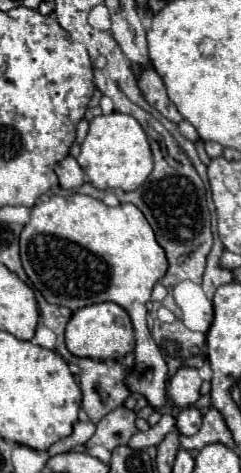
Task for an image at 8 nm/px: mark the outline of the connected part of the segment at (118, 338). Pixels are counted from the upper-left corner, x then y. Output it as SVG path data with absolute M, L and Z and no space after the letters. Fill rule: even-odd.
M114 302L90 304L72 314L66 324L66 346L78 358L96 358L96 360L116 360L134 350L134 330L126 310Z

